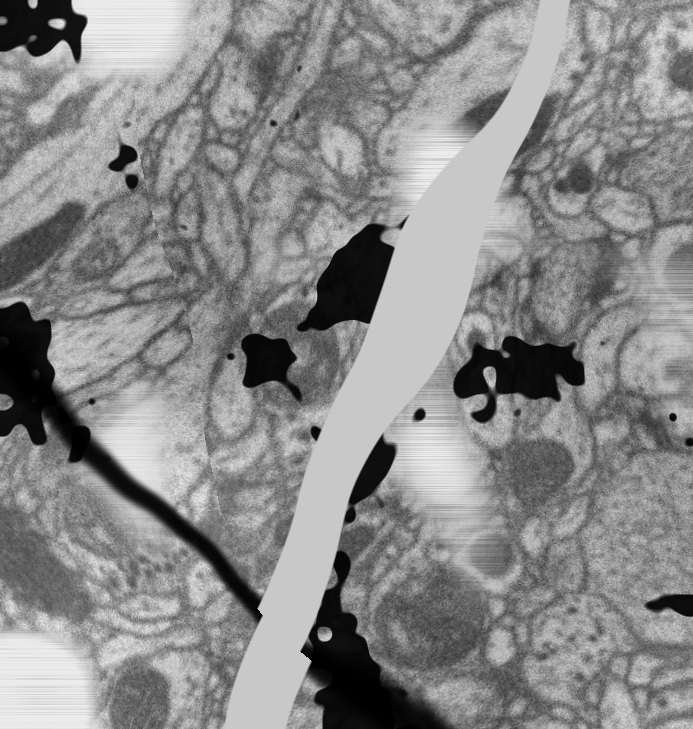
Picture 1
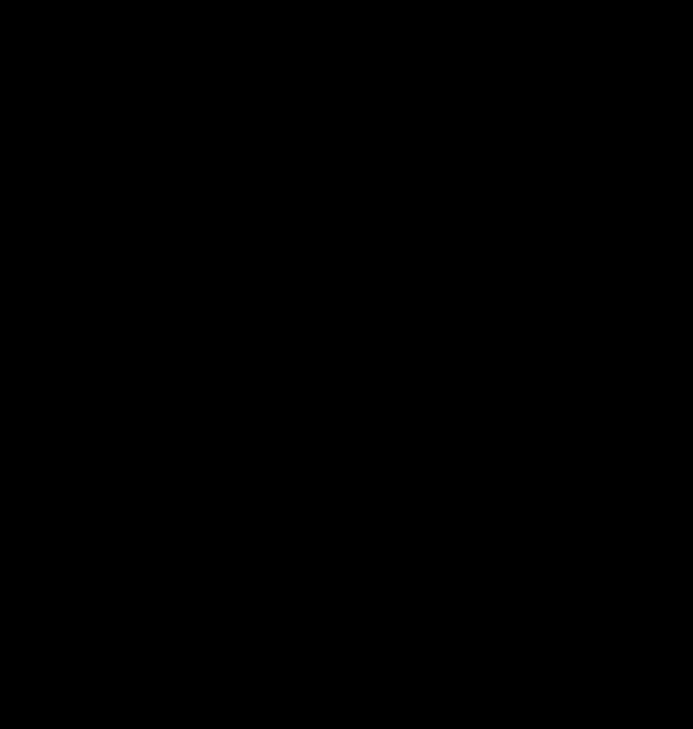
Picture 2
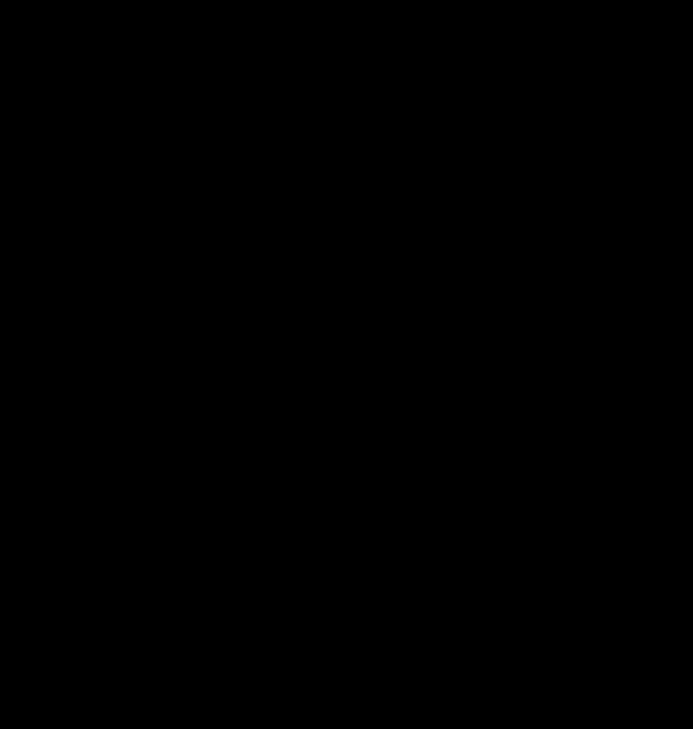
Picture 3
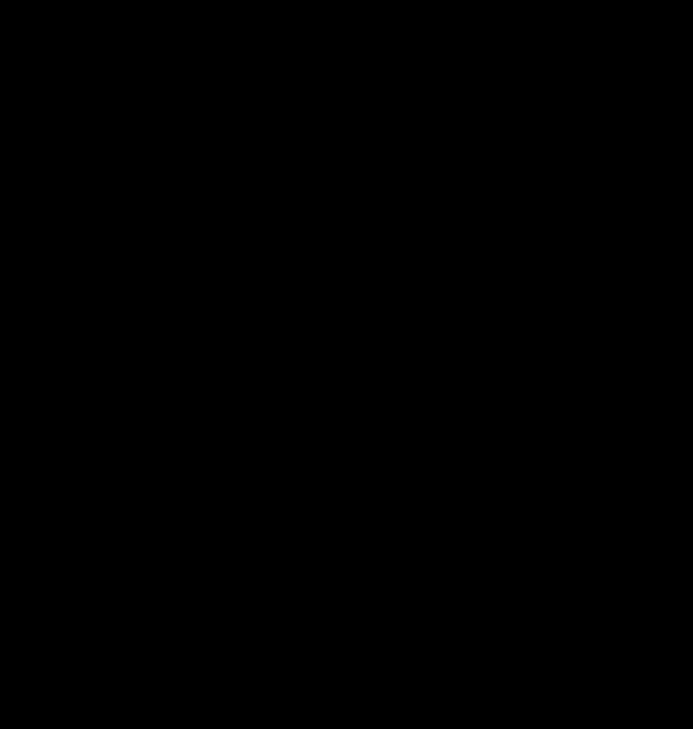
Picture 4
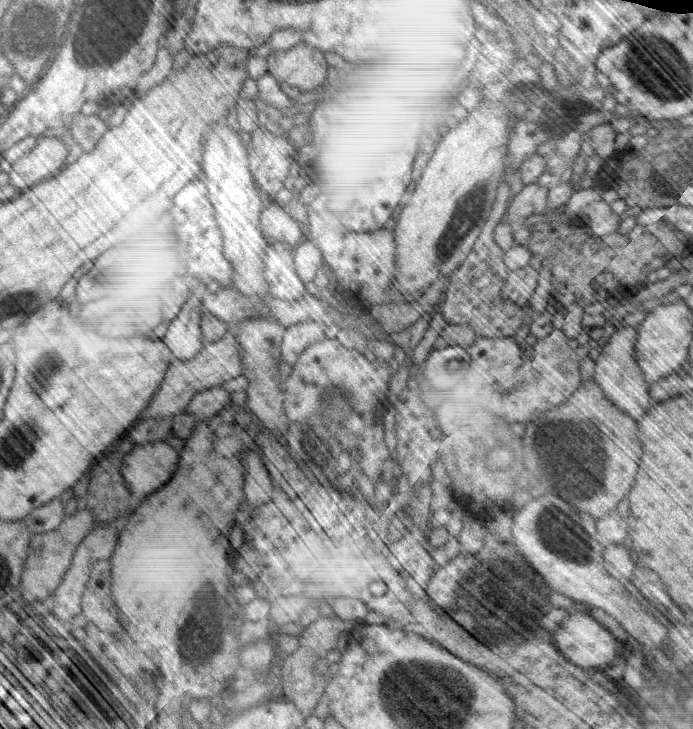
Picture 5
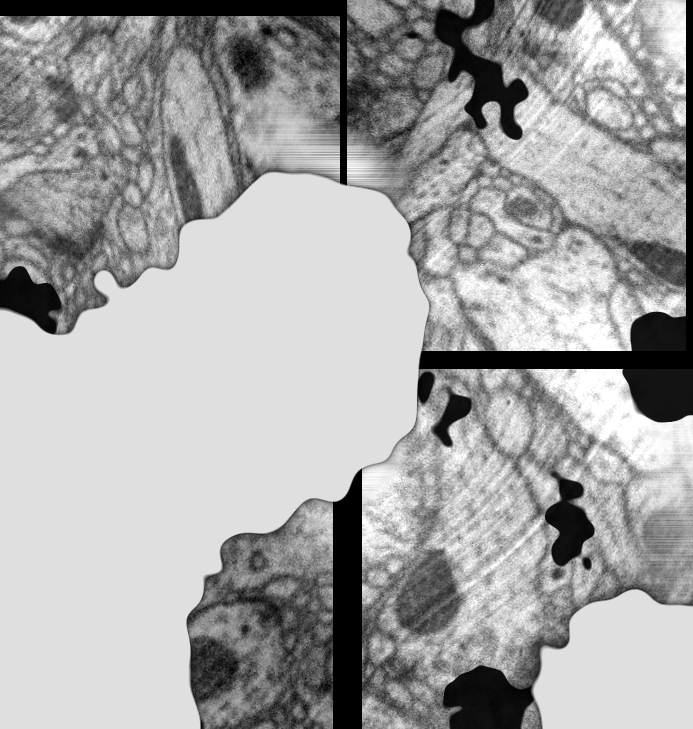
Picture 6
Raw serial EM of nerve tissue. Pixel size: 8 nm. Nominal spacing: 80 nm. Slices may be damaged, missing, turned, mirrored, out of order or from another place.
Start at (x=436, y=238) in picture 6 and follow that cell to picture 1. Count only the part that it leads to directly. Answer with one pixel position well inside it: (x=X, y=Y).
(x=165, y=348)

